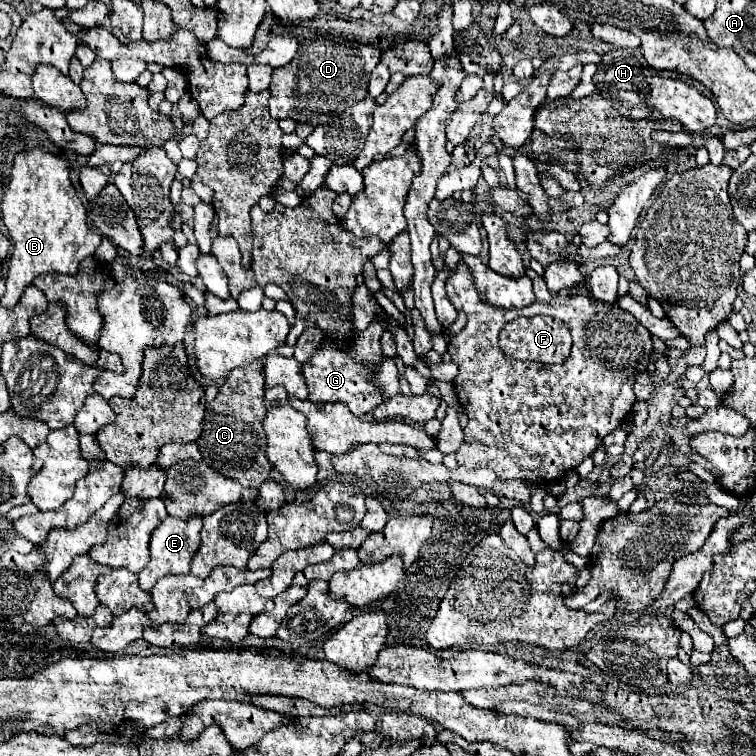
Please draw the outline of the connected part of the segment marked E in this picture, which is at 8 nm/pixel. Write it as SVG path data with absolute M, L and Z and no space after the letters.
M167 517L157 531L153 531L151 541L149 541L149 551L151 551L151 561L149 565L139 573L139 587L143 591L151 591L157 579L169 575L169 573L189 573L191 559L199 547L199 533L201 533L203 521L201 519L177 519L177 517Z

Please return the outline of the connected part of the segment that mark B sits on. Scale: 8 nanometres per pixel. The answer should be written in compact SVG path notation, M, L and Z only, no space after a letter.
M41 145L17 153L11 169L11 181L1 204L3 223L13 241L9 259L7 291L1 305L13 307L25 285L39 273L75 273L79 263L93 255L101 243L101 235L87 223L87 209L71 183L71 163L65 157L47 153Z

